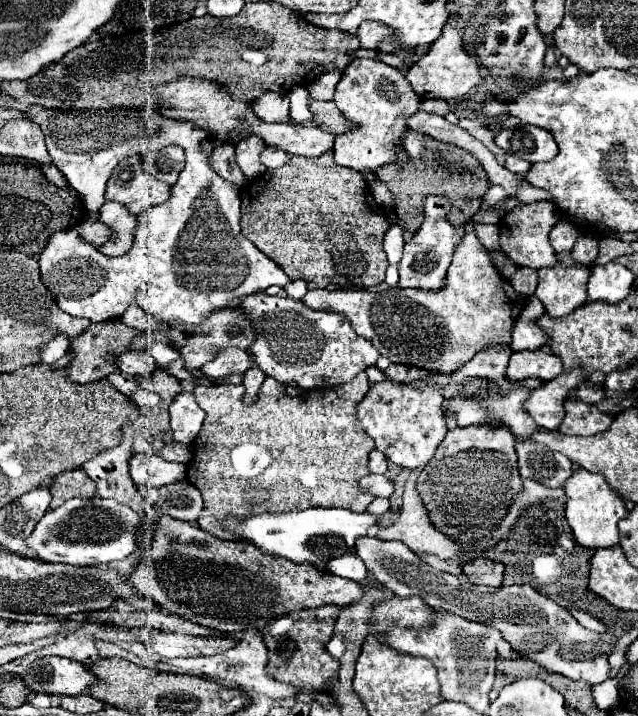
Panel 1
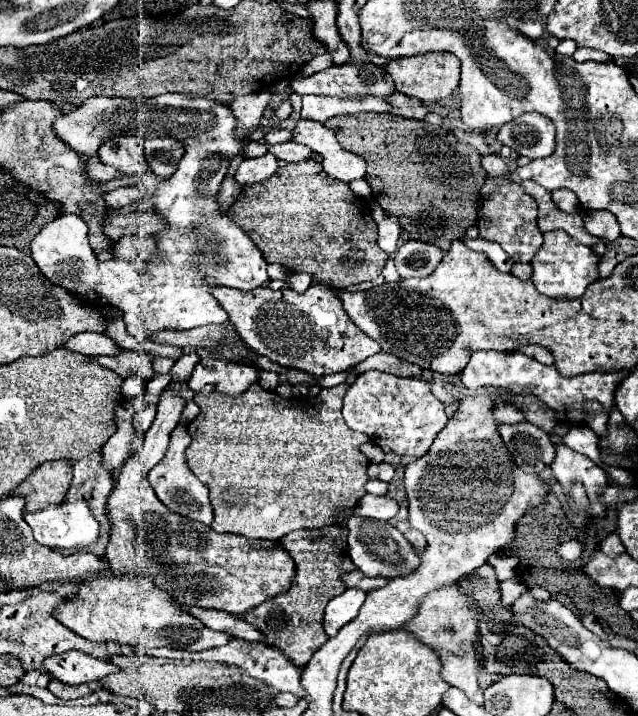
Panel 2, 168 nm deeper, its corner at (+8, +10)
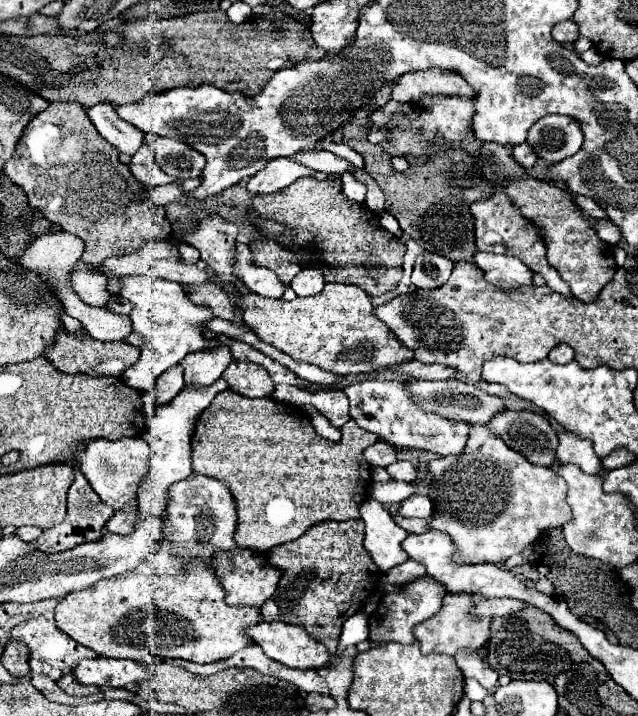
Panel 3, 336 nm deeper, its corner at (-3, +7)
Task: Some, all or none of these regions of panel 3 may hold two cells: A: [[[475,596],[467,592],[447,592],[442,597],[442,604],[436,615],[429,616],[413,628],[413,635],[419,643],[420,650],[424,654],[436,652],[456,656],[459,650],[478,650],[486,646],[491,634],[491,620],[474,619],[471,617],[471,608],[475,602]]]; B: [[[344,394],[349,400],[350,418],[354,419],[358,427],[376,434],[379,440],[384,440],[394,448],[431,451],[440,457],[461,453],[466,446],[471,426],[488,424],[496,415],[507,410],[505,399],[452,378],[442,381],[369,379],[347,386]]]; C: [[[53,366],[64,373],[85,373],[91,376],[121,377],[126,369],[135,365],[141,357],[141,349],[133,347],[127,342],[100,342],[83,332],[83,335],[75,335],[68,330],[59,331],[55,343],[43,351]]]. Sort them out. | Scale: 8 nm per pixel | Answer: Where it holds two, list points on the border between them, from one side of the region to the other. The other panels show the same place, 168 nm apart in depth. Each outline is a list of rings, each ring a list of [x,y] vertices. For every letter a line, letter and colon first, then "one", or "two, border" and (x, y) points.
A: one
B: two, border (411, 380), (408, 388), (424, 409), (436, 412), (451, 421), (463, 420), (471, 425)
C: one

